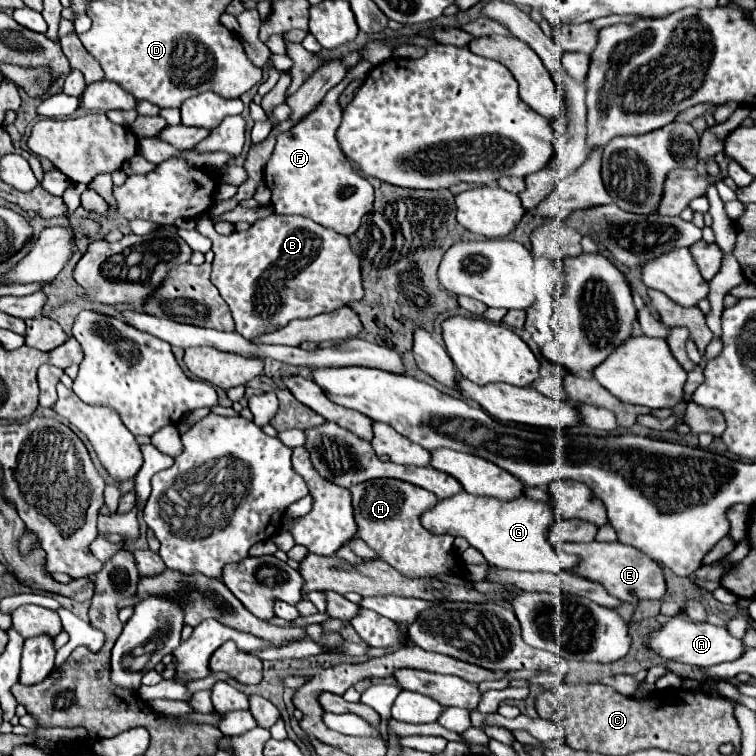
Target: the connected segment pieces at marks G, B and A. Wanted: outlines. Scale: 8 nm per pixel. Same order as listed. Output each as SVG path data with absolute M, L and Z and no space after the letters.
M467 492L437 502L435 508L421 516L421 524L433 534L463 536L473 548L477 548L485 556L491 566L551 574L573 570L579 564L579 556L557 552L555 546L547 542L547 532L555 524L555 520L557 516L551 504L535 502L527 496L511 502L501 502L497 498L481 498Z
M273 214L271 218L257 220L249 230L233 232L229 236L217 234L211 218L201 218L197 220L195 230L213 242L215 258L211 282L217 286L223 300L229 304L237 332L241 336L261 336L265 332L287 326L295 318L313 318L317 314L331 312L353 300L363 298L359 256L353 254L347 236L323 228L321 224L305 216L301 218L301 216Z
M673 616L673 620L669 620L667 624L649 632L647 648L665 660L675 660L675 662L683 662L683 664L691 664L691 666L713 666L719 662L735 660L737 656L741 656L745 652L743 642L733 638L727 632L727 628L719 628L719 626L713 626L707 622L695 624L695 622L683 620L681 616Z

